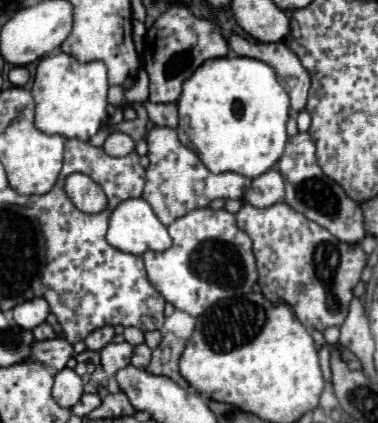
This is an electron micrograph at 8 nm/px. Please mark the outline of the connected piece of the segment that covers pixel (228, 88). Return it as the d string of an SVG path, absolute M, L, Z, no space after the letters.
M250 57L208 59L182 83L178 139L196 151L212 173L232 171L254 179L272 169L284 153L288 107L288 93L268 63Z

